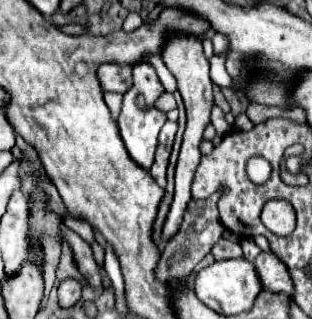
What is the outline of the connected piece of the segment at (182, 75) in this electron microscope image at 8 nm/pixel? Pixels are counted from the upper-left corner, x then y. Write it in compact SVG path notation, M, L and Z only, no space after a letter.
M172 33L168 35L166 43L162 45L160 51L162 61L166 63L166 67L172 71L172 75L178 79L178 91L184 99L184 107L186 107L186 131L184 131L184 141L182 141L182 149L178 155L178 165L176 165L176 193L174 193L174 201L168 213L168 219L164 223L164 239L172 239L174 233L178 233L178 227L182 223L182 215L186 211L188 201L192 199L190 195L190 187L192 187L192 179L194 179L194 171L200 163L200 141L202 141L202 131L206 129L206 125L210 123L210 109L214 105L214 95L212 95L212 79L210 79L210 65L208 59L204 57L202 51L202 41L194 35L182 35L182 33Z

